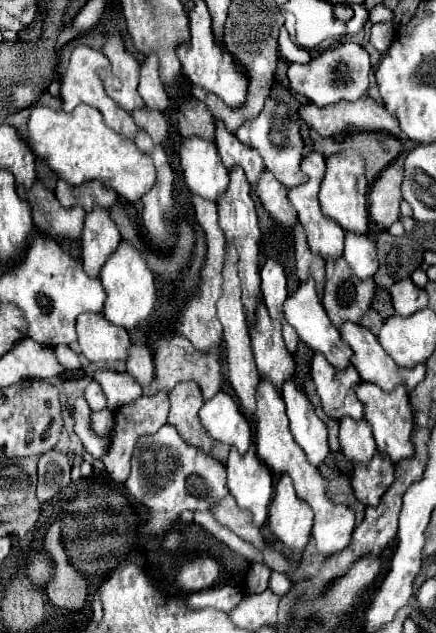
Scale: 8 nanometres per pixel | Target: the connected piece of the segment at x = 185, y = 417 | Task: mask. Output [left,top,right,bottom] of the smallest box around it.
[169,380,229,462]

